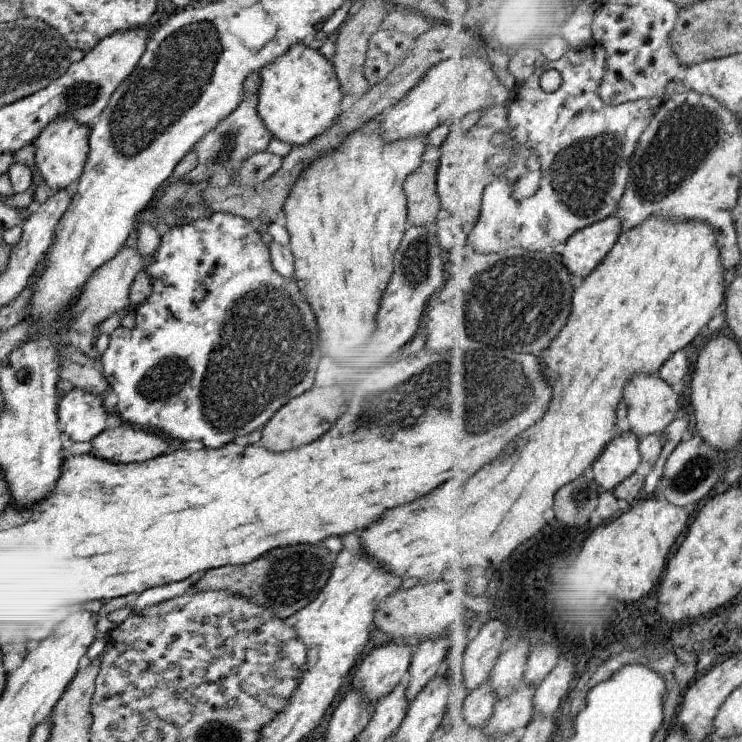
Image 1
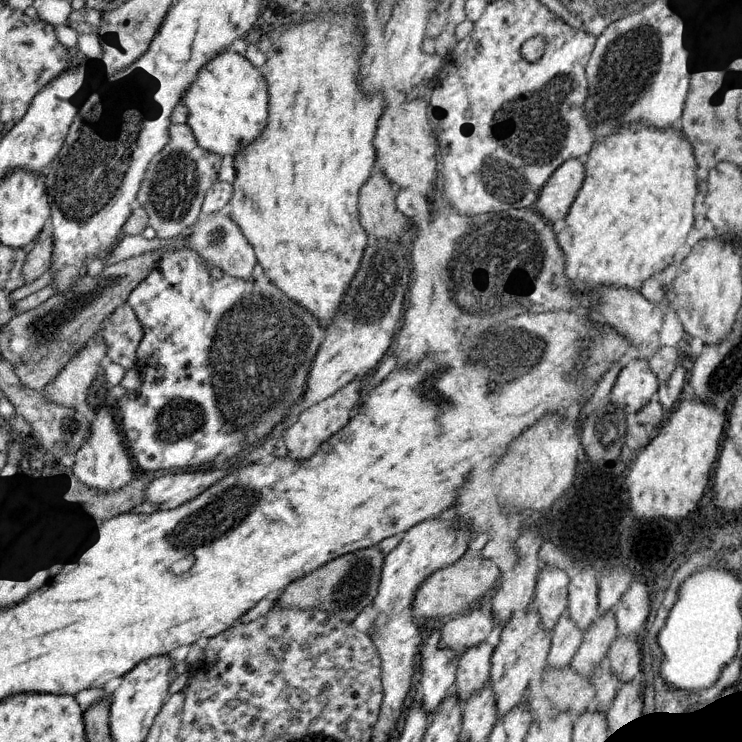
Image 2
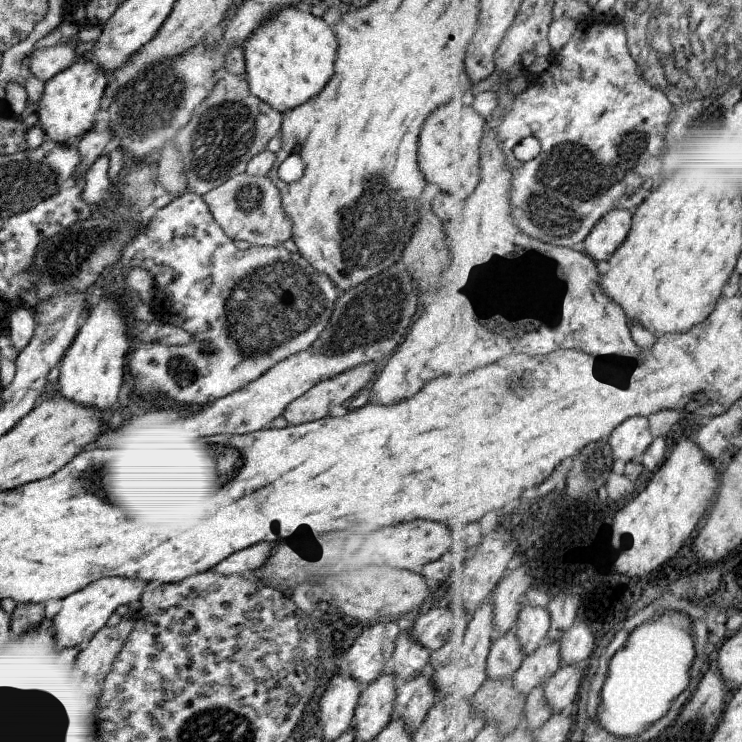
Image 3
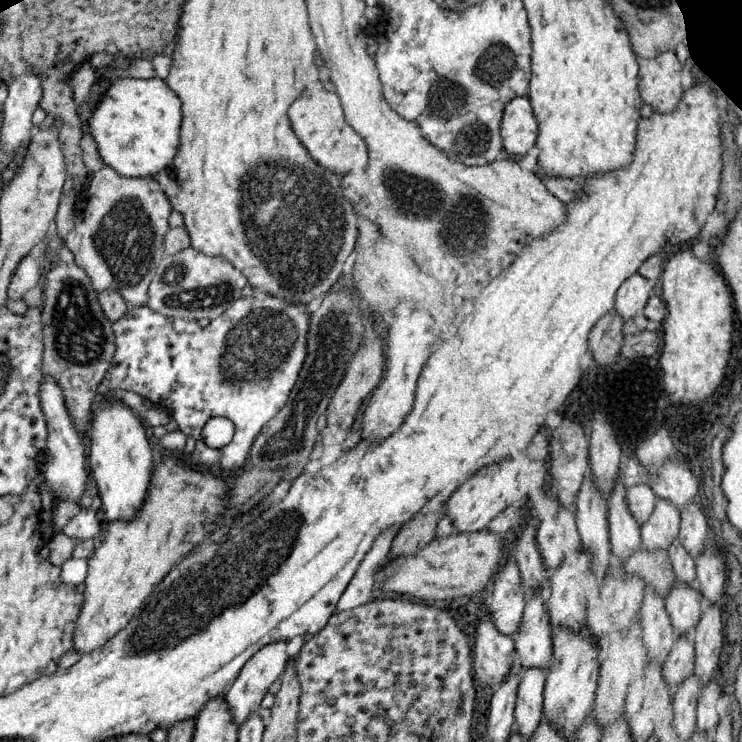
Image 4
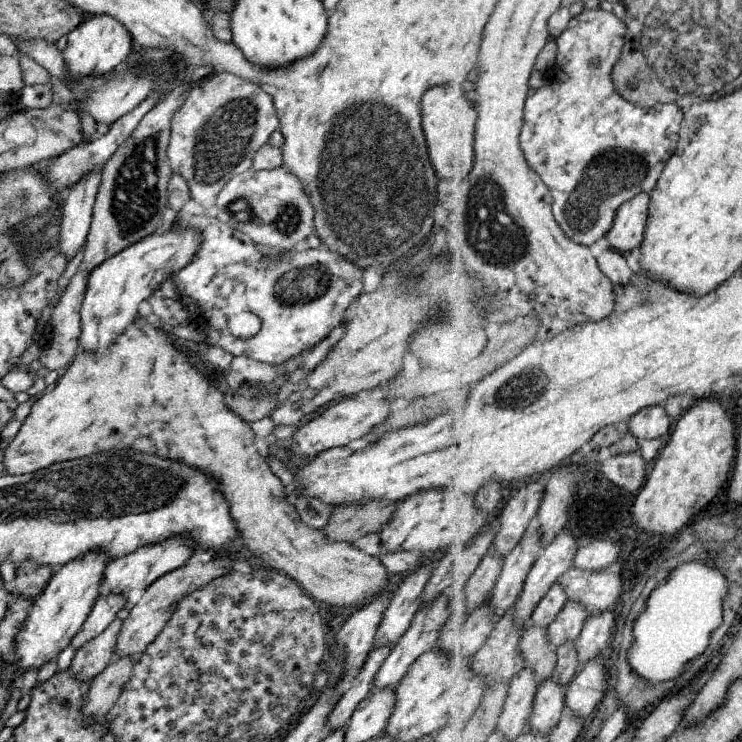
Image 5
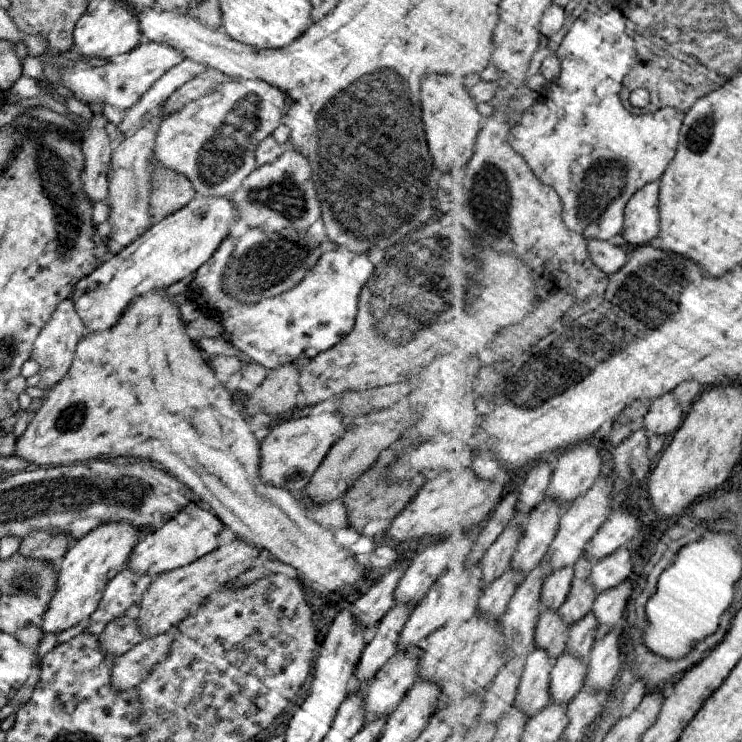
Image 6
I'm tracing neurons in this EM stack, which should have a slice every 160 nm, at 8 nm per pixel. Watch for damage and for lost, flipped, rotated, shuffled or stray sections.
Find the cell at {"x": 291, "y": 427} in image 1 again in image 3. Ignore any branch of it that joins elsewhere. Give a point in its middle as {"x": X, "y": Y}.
{"x": 314, "y": 404}

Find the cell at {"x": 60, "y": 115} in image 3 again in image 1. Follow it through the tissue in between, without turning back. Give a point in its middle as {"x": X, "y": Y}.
{"x": 62, "y": 148}

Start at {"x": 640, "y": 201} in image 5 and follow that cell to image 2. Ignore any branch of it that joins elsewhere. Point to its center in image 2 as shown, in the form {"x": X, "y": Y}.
{"x": 556, "y": 201}

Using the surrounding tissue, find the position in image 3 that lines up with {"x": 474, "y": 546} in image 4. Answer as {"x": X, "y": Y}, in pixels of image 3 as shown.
{"x": 376, "y": 574}

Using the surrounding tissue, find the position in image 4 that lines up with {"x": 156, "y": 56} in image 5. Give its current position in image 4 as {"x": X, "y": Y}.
{"x": 31, "y": 199}

